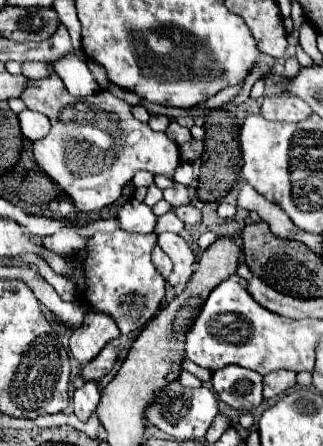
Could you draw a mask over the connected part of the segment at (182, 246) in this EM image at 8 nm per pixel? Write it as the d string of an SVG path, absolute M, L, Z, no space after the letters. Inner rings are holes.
M163 232L157 236L157 244L161 250L171 258L173 262L173 272L169 274L167 282L171 286L183 286L193 274L193 264L195 264L195 254L193 250L185 244L185 240L173 232Z

